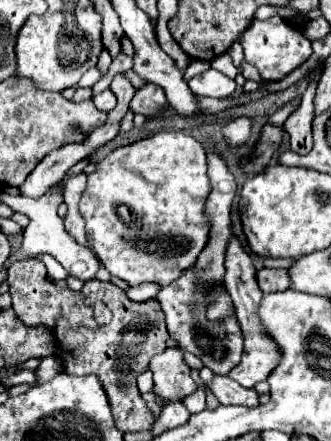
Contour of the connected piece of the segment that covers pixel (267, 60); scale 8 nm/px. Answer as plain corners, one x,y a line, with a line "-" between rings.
271,16
267,20
255,18
251,26
245,30
243,48
245,48
245,60
257,66
265,82
281,80
283,76
287,76
291,70
301,66
311,56
311,42
301,34
297,26
287,24
281,16

